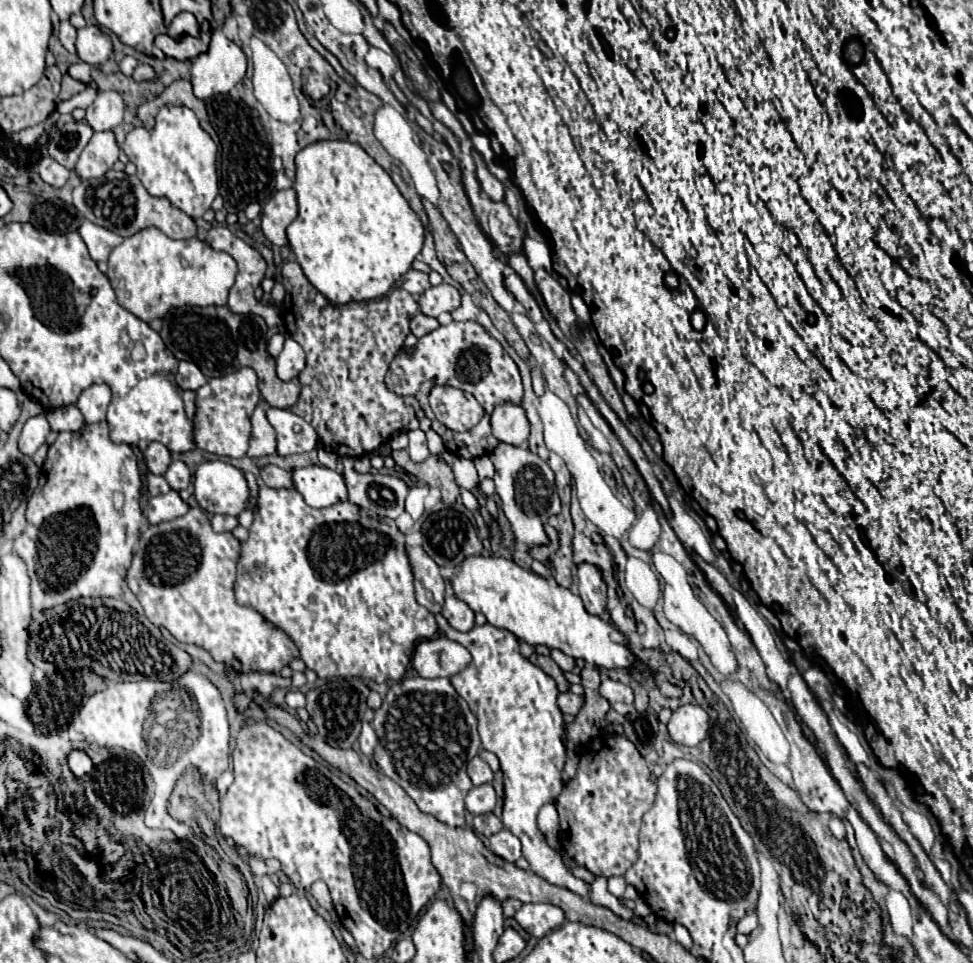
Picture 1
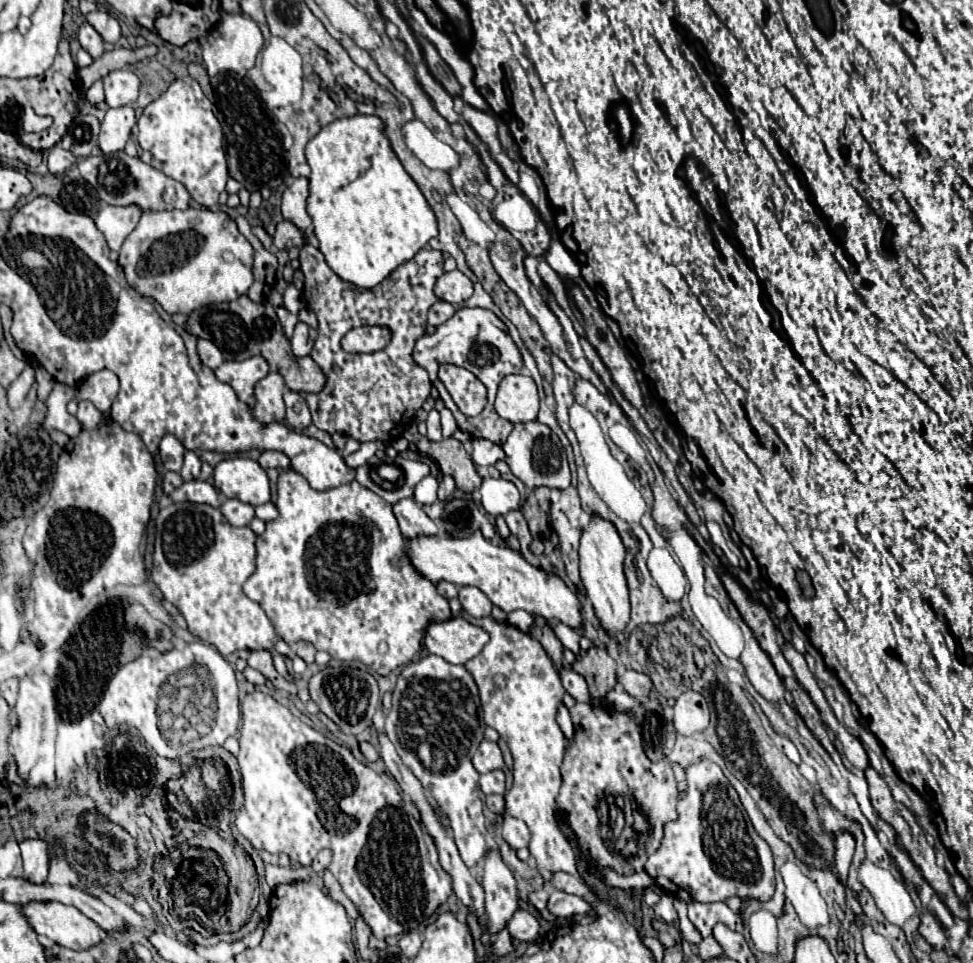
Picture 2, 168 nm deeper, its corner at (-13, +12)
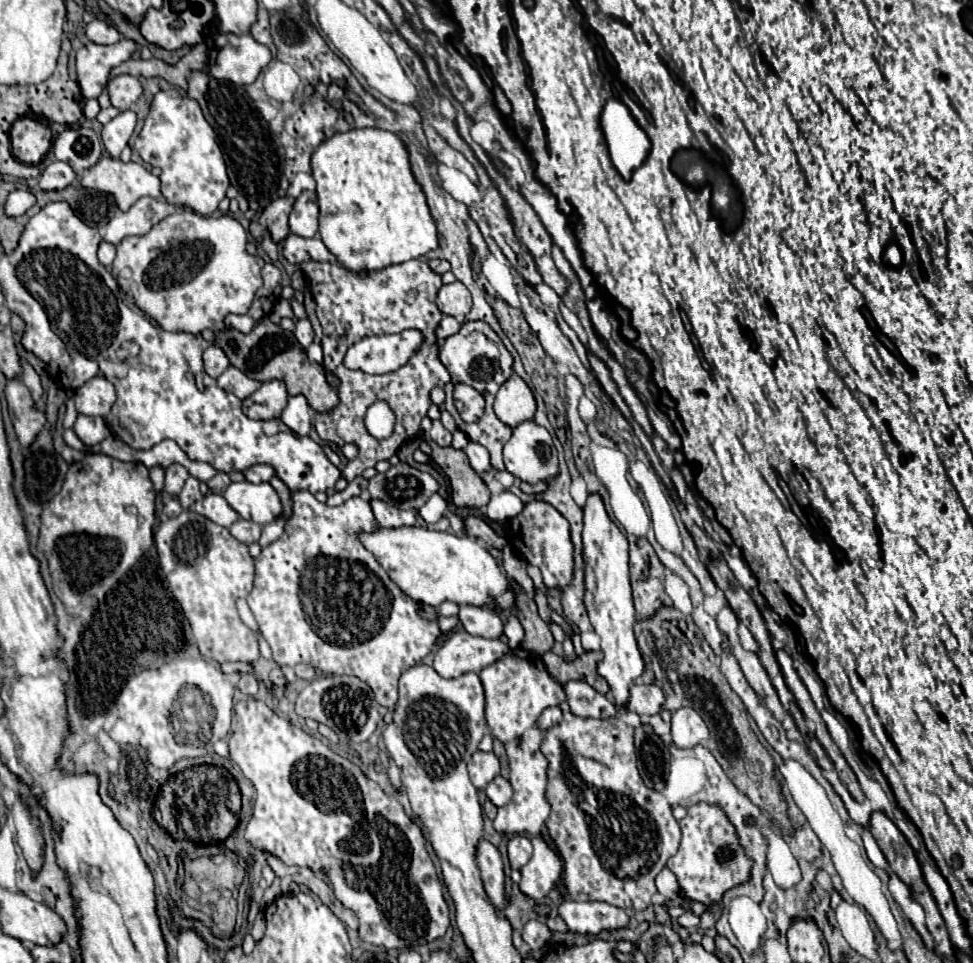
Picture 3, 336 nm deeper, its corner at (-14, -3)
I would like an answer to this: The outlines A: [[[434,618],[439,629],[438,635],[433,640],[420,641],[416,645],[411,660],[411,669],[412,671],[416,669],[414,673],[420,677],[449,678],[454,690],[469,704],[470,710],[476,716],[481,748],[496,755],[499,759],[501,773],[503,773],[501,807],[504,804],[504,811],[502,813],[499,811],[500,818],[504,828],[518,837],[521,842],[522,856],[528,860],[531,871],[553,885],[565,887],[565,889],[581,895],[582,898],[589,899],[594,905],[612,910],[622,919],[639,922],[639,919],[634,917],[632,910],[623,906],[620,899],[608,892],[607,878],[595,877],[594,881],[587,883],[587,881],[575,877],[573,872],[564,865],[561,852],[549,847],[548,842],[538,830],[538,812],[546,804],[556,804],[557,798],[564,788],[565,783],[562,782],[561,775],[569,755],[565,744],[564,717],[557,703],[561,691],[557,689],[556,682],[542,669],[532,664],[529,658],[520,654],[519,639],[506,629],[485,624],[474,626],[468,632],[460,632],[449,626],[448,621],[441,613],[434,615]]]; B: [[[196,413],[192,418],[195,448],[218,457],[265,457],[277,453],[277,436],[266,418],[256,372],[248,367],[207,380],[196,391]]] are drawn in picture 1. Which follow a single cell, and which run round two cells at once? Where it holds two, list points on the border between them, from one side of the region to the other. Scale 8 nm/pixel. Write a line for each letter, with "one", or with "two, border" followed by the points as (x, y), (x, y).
A: two, border (438, 635), (444, 635), (451, 640), (459, 642), (471, 657), (466, 666), (449, 678)
B: two, border (261, 400), (251, 414), (247, 455)

